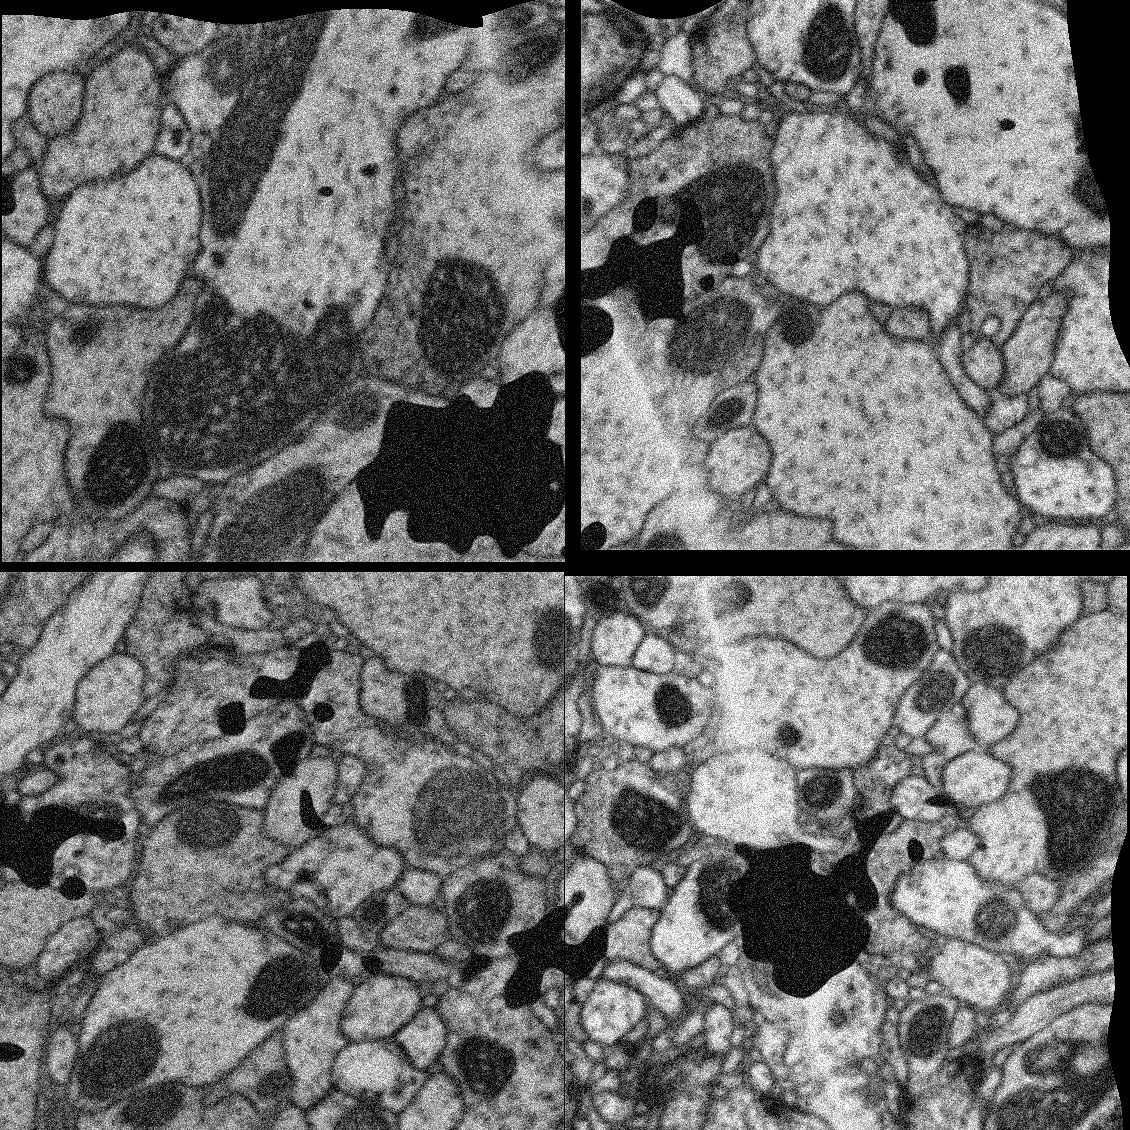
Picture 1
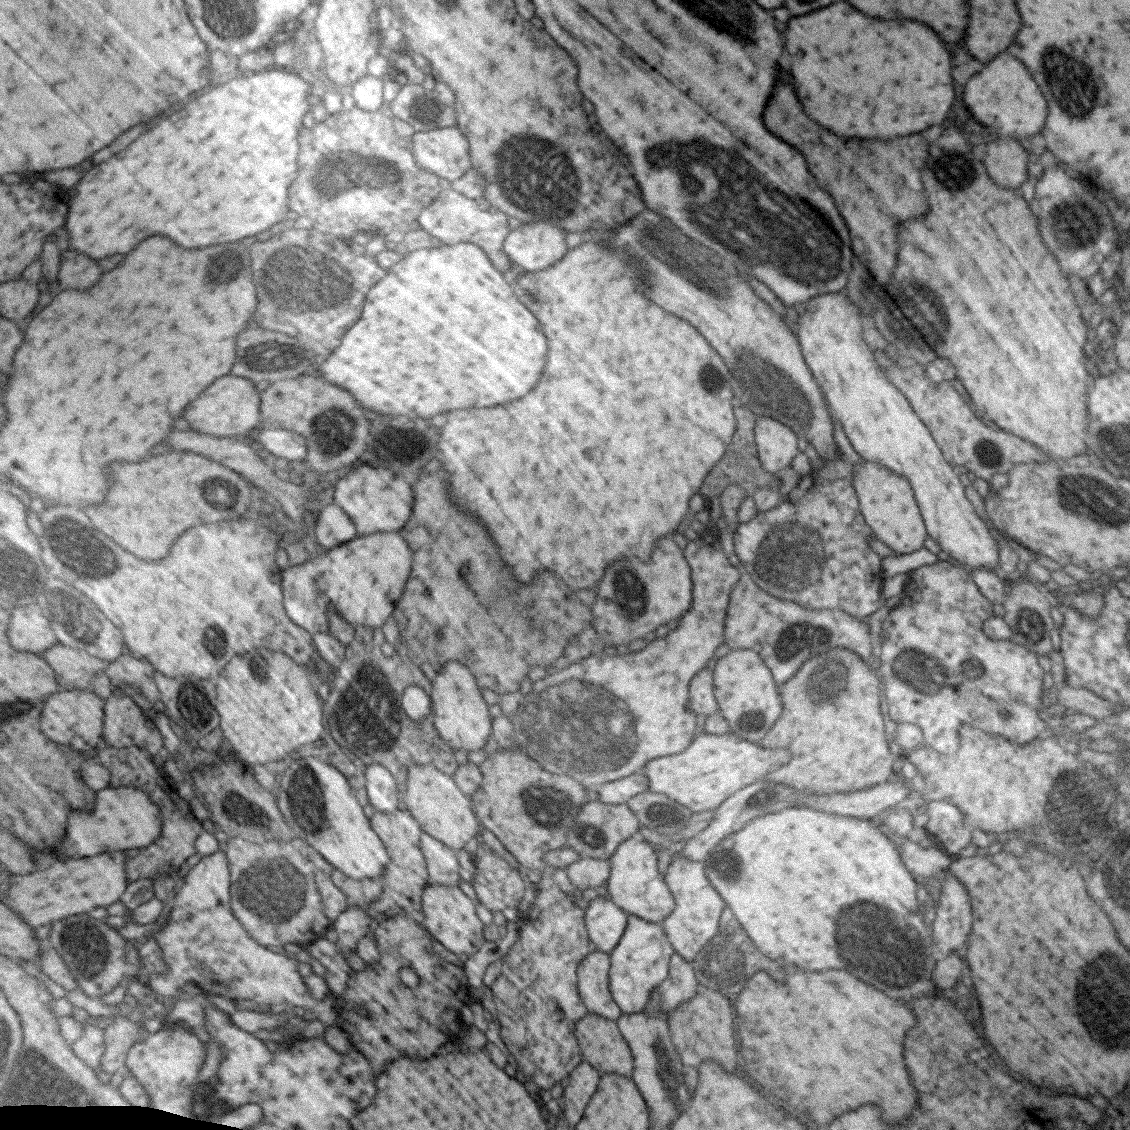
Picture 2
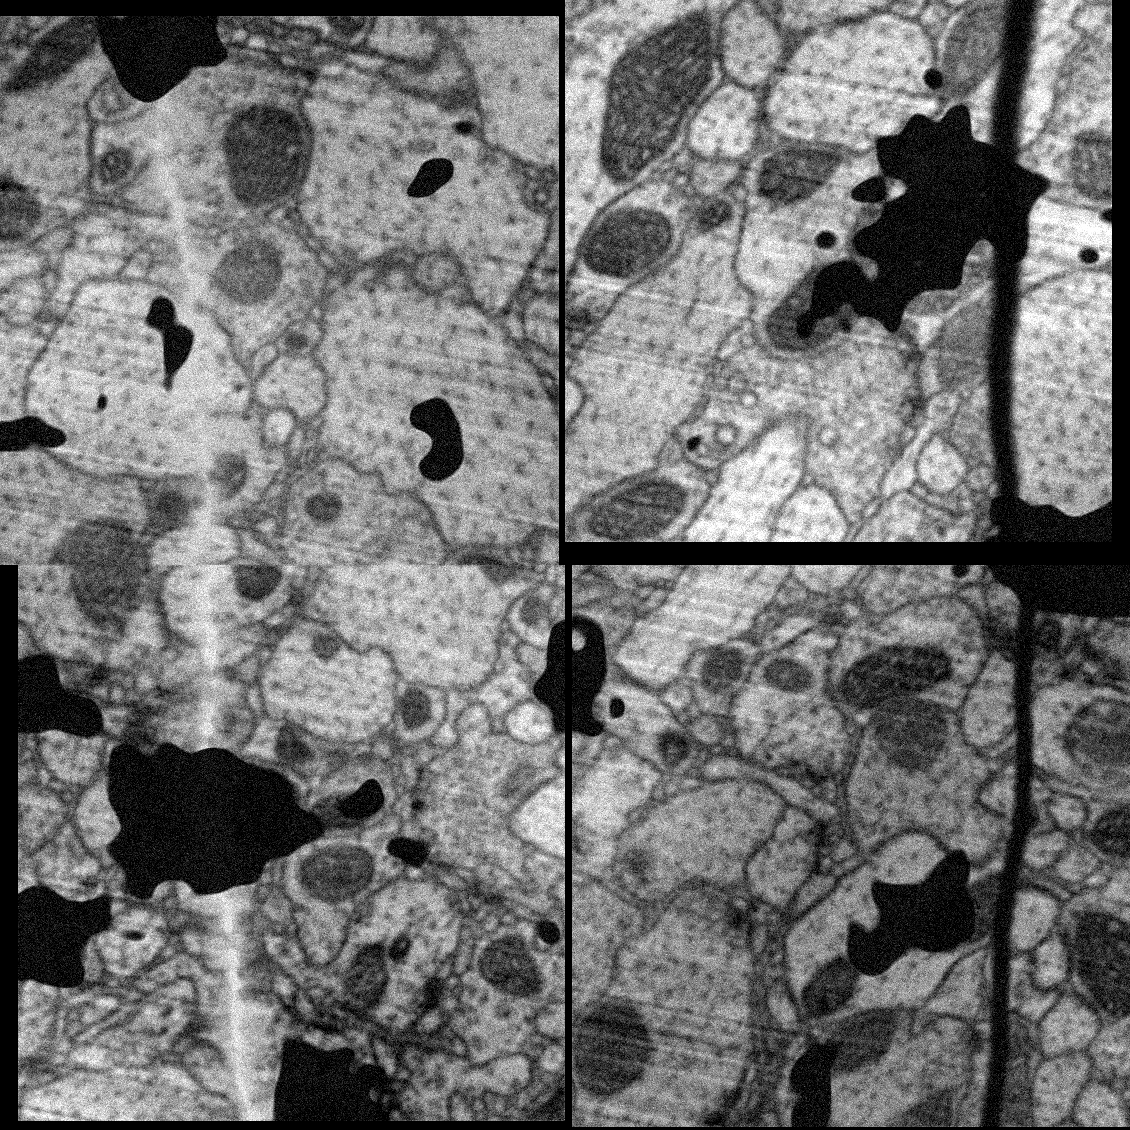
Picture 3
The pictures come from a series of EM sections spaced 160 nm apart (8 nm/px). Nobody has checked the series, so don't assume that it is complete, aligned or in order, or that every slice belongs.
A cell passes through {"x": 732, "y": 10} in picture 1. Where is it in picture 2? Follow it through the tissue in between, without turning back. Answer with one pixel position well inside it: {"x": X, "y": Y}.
{"x": 347, "y": 26}

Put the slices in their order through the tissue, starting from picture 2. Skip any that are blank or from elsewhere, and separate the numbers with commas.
2, 1, 3

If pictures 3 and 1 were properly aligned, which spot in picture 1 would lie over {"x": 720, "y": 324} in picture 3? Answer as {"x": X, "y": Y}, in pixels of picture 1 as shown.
{"x": 24, "y": 500}

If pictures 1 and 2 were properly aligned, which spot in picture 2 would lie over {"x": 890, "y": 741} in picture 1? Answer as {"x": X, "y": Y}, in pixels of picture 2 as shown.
{"x": 125, "y": 669}

